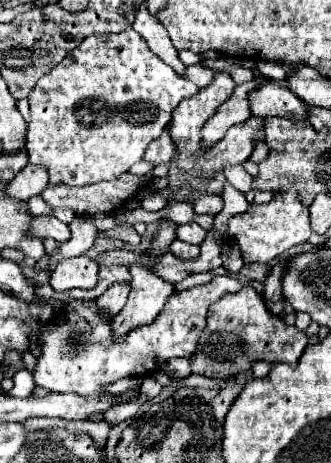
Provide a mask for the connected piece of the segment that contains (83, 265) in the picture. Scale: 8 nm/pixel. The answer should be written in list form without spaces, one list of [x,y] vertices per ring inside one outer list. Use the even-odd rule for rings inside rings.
[[[89,256],[63,258],[51,274],[49,284],[57,292],[73,290],[73,288],[93,288],[97,284],[97,262]]]

